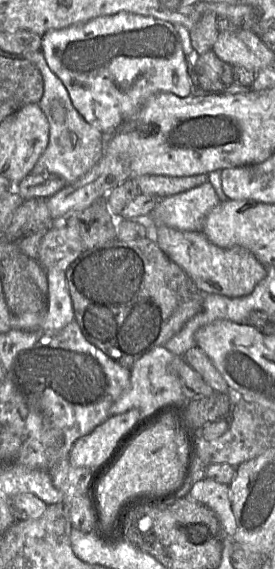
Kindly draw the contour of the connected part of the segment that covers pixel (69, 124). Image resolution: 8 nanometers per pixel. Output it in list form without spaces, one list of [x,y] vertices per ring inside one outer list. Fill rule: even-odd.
[[[41,51],[16,55],[26,55],[42,75],[43,95],[38,104],[49,123],[48,143],[31,173],[34,175],[56,174],[64,179],[65,185],[71,184],[98,162],[104,153],[107,137],[88,123],[77,111],[64,84],[49,68]]]

